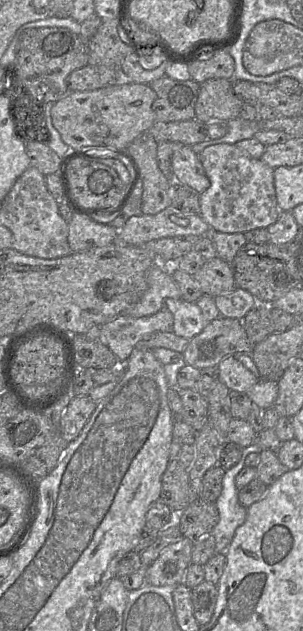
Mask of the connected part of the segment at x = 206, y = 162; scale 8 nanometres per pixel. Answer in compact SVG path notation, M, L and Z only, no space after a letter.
M217 144L206 147L199 154L210 181L207 190L199 194L200 216L211 231L246 233L257 228L268 228L280 215L274 187L274 169L248 155L235 144Z

